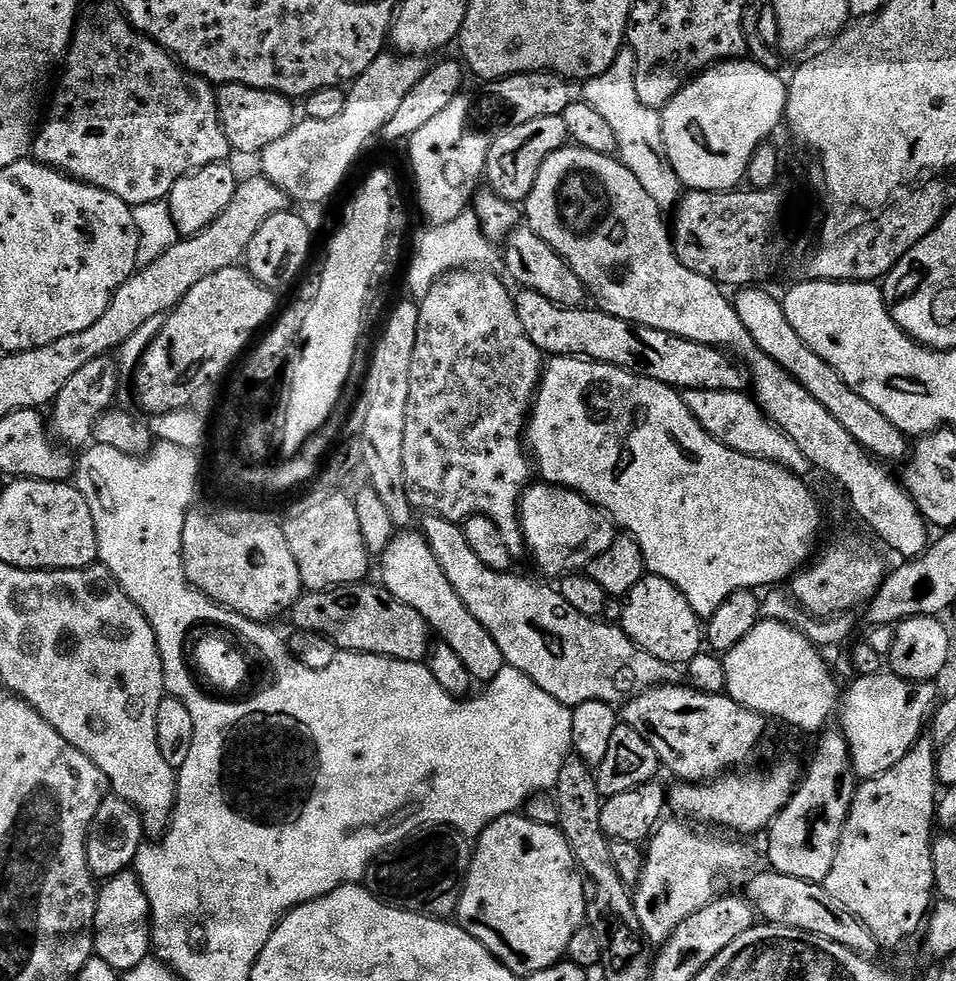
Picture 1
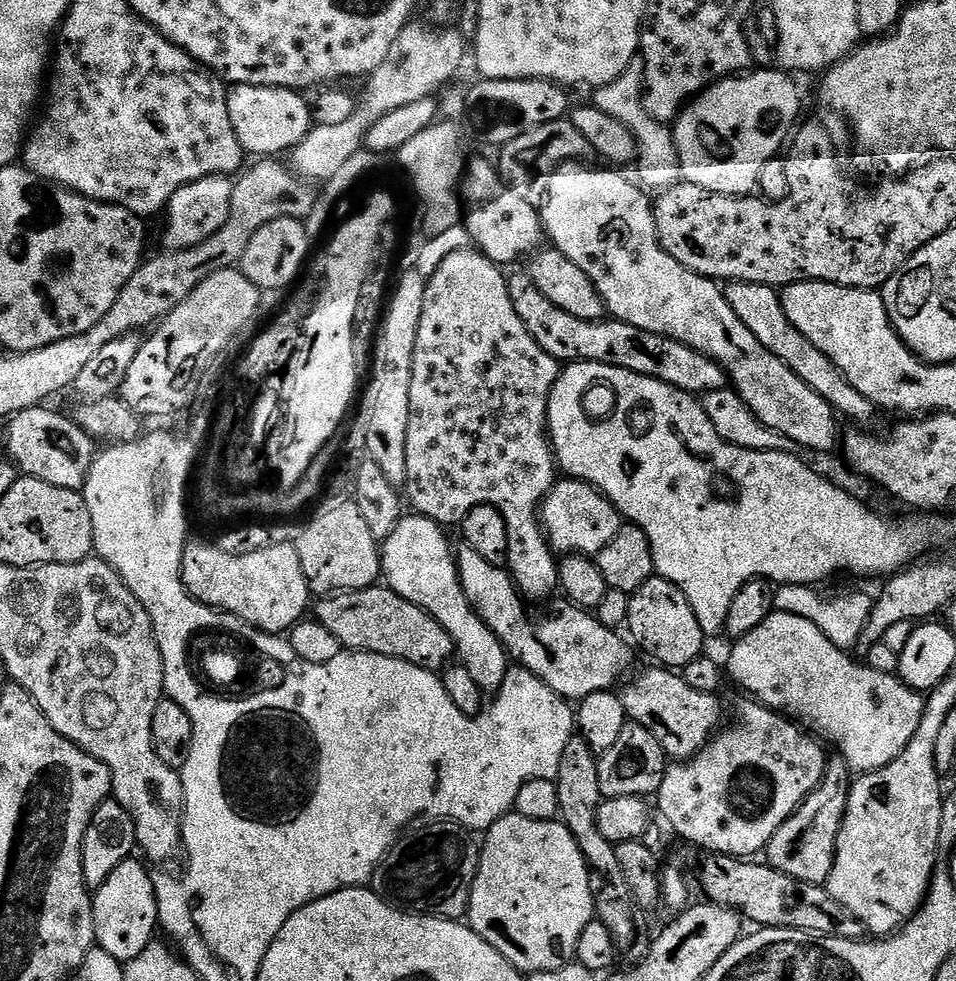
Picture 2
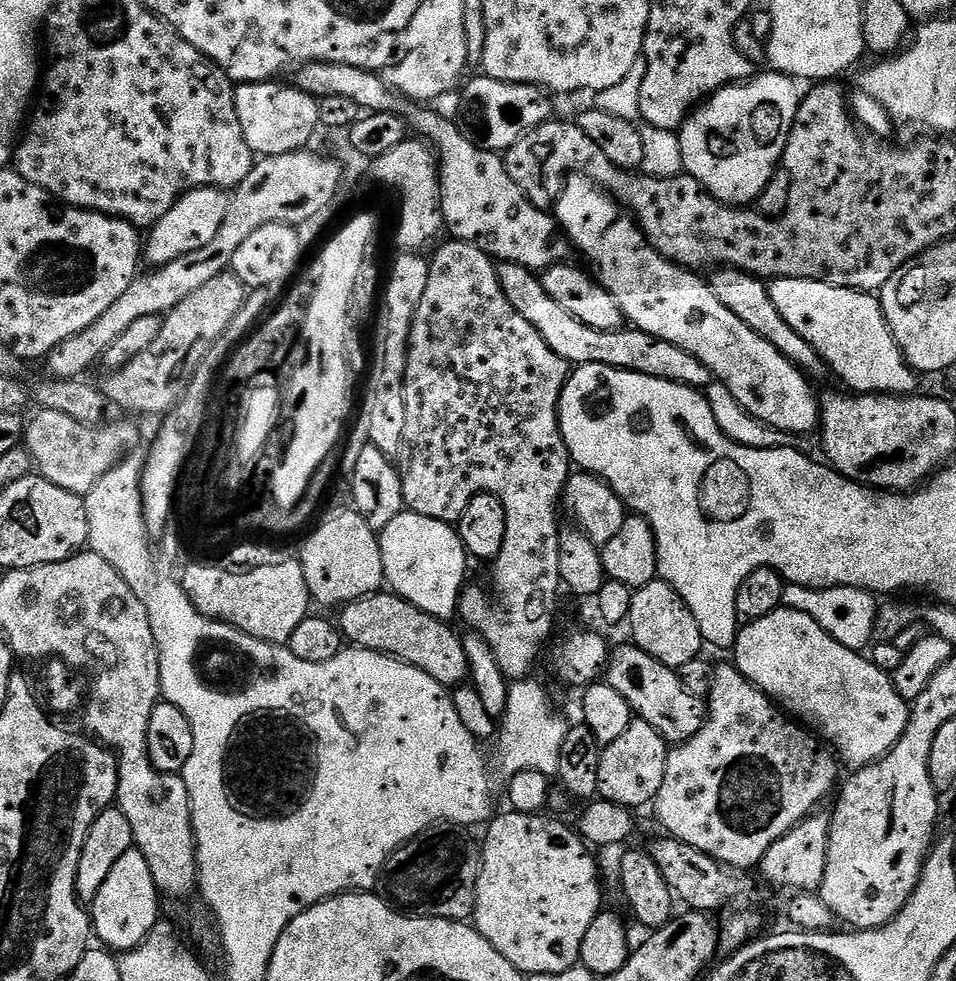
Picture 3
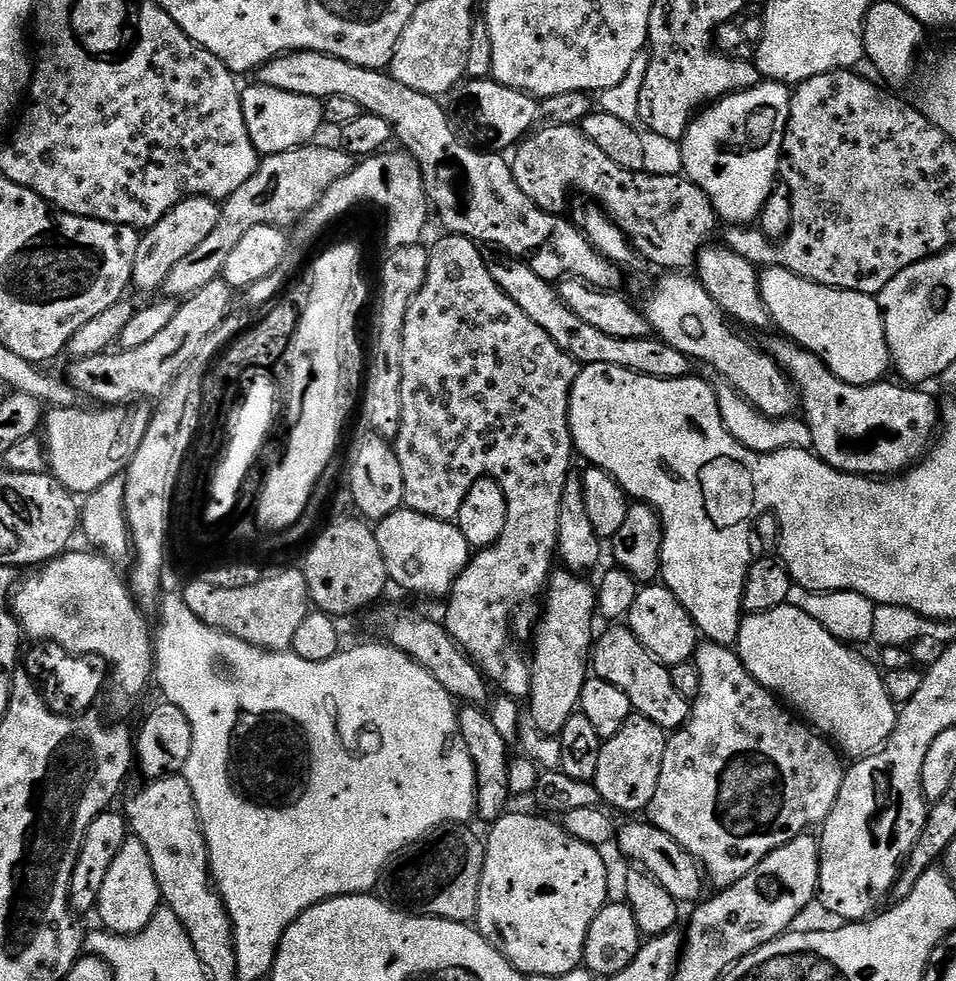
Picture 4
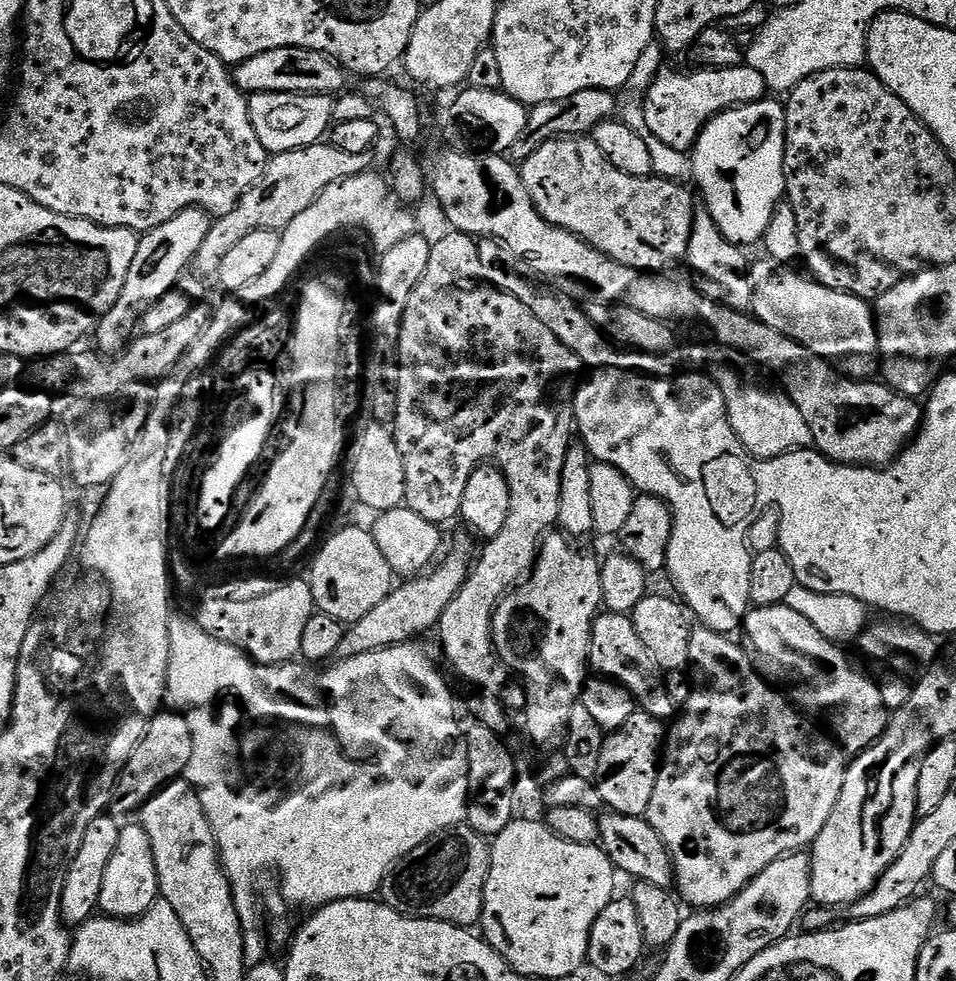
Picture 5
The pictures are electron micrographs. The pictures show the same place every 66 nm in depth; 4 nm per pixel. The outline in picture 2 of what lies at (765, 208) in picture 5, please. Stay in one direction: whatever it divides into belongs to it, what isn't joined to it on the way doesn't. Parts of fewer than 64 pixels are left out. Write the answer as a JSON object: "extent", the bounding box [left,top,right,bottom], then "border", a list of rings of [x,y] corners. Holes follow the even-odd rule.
{"extent":[672,70,800,196],"border":[[[752,70],[747,74],[718,80],[684,105],[674,121],[672,137],[676,139],[680,170],[687,183],[697,184],[723,196],[746,196],[757,191],[762,166],[777,159],[779,152],[776,151],[785,147],[797,123],[796,115],[800,112],[800,92],[791,80],[793,77],[784,70],[764,71],[768,70]]]}

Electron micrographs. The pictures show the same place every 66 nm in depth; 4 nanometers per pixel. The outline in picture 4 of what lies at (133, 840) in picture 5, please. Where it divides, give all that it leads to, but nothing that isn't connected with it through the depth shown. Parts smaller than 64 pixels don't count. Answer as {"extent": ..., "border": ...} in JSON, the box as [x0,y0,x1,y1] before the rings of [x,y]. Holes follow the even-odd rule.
{"extent":[95,838,161,936],"border":[[[130,838],[122,850],[118,850],[118,858],[114,858],[110,874],[106,874],[106,882],[102,882],[102,894],[98,894],[95,906],[104,923],[101,925],[115,935],[133,936],[152,921],[161,906],[158,878],[154,878],[154,866],[150,866],[150,854],[146,854],[146,846],[142,846],[140,840]]]}

